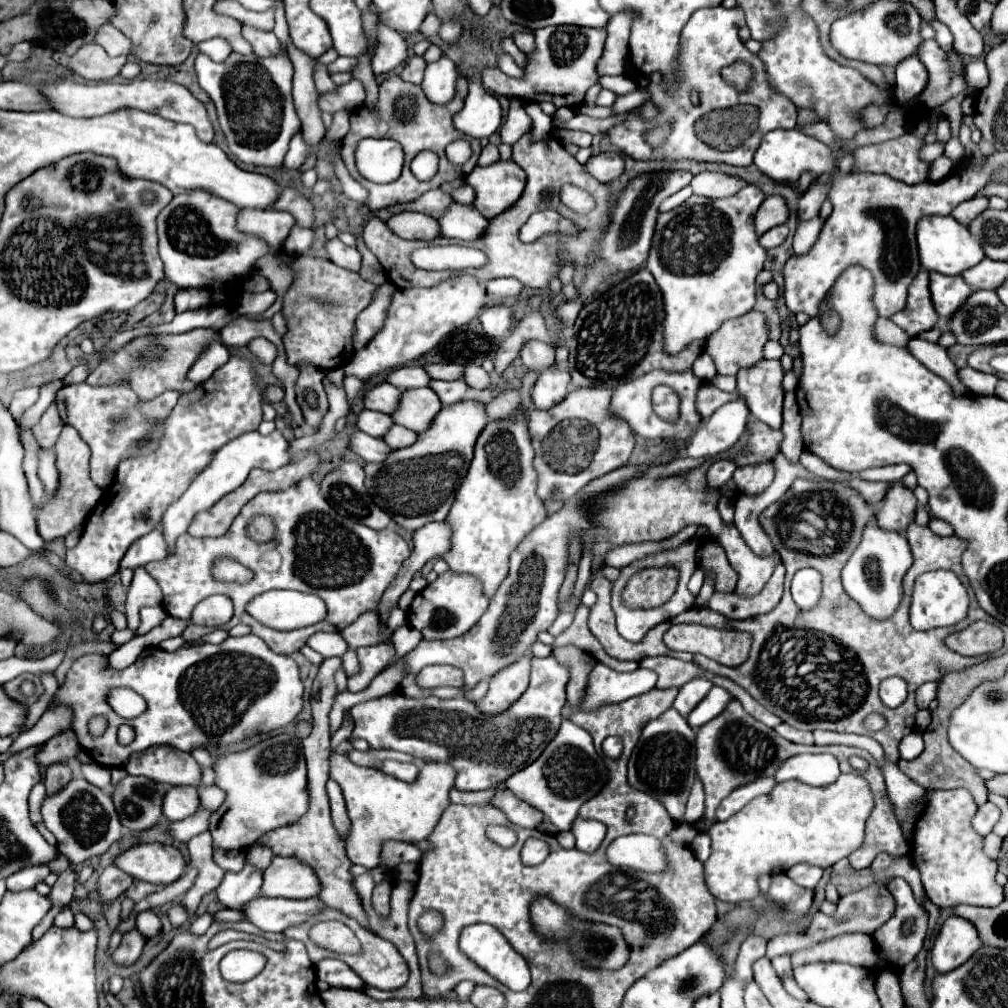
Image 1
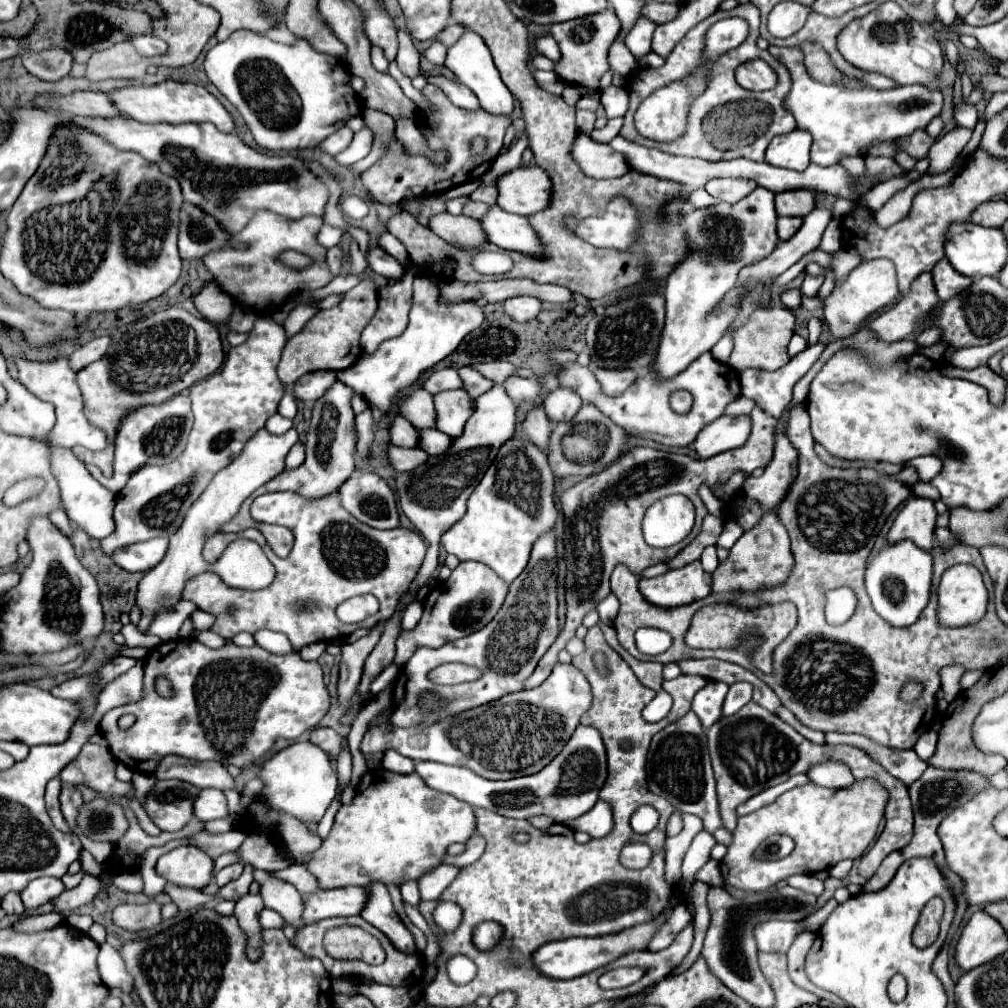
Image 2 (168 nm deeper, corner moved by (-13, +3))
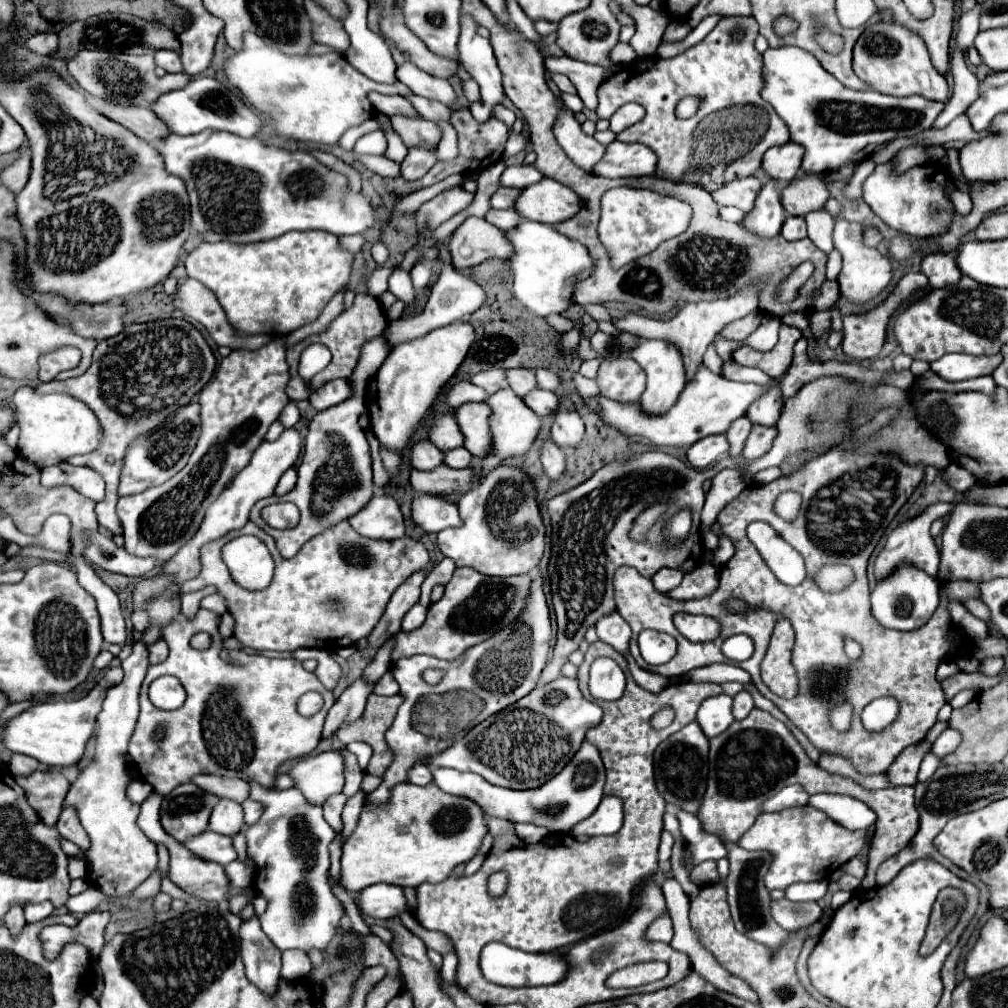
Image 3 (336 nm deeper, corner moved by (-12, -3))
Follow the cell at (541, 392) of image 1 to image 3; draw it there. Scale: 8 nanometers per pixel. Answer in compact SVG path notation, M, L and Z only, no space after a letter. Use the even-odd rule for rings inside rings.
M557 411L555 423L551 427L551 439L561 449L575 449L585 435L585 425L575 411Z

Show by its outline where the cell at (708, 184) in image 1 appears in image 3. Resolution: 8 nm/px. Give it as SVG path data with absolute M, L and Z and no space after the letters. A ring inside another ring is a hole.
M743 177L743 179L735 179L727 185L723 185L721 189L717 189L713 193L715 201L719 201L719 205L733 205L739 207L743 211L751 211L755 205L755 197L761 191L763 181L759 177Z

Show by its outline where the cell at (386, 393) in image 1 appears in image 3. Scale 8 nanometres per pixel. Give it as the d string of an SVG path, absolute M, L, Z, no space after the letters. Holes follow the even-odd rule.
M435 415L429 439L441 451L463 447L463 433L461 433L461 429L459 429L453 415Z

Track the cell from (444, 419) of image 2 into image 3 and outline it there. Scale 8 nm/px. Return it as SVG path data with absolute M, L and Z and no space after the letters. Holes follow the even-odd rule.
M467 403L455 411L455 417L465 435L465 449L473 457L485 459L491 453L491 407L487 403Z

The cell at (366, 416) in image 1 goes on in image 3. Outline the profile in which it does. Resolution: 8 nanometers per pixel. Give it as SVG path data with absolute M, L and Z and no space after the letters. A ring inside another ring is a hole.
M431 441L417 443L411 449L411 465L419 471L433 471L435 467L443 465L443 453Z

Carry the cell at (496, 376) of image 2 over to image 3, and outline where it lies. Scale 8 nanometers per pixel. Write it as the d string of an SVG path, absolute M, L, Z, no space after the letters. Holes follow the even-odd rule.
M509 369L507 381L509 381L509 387L515 393L519 393L519 397L525 397L529 391L537 389L535 371L529 371L529 369Z

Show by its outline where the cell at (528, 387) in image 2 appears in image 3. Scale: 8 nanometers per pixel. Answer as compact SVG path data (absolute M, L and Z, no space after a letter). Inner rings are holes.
M535 389L535 393L529 393L525 397L527 407L533 409L539 417L547 417L559 409L559 395L545 389Z

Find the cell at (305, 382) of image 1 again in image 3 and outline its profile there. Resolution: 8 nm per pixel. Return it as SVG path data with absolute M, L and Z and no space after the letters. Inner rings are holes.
M377 337L375 341L367 341L367 345L363 347L363 357L359 359L355 373L351 375L351 381L355 381L355 397L351 397L351 401L345 401L343 405L337 405L335 409L325 409L325 411L317 413L313 417L313 421L309 423L309 433L305 437L305 451L303 451L303 459L299 465L299 479L297 479L295 489L283 497L273 495L269 499L263 499L251 509L250 520L261 525L263 523L261 509L267 505L273 505L279 501L291 501L299 507L301 519L293 529L277 530L267 523L263 527L263 531L267 531L271 537L275 537L279 553L287 559L295 557L297 551L315 535L319 535L325 529L337 525L339 521L345 521L345 519L353 517L355 513L359 513L363 509L363 505L367 505L371 501L371 497L375 495L375 487L371 481L373 475L371 475L369 443L365 439L365 431L359 427L357 421L365 413L367 379L371 379L373 373L381 367L387 353L389 353L389 349L387 349L387 345L383 345L381 337ZM333 439L337 439L337 445L331 443ZM327 461L329 461L329 497L325 495L323 499L319 499L321 503L315 503L315 481L317 481L317 475L321 473L321 469L327 465Z

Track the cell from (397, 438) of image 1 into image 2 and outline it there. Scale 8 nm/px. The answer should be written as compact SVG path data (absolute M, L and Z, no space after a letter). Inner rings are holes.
M422 429L418 433L420 433L418 447L424 449L428 455L438 455L440 451L448 449L448 443L452 443L452 437L440 433L438 429Z

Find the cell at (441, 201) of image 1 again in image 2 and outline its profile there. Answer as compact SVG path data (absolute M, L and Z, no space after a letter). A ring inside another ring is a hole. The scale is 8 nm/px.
M468 201L468 203L464 205L464 209L462 209L462 215L466 215L466 217L474 217L474 219L480 219L480 215L484 215L484 211L488 211L488 205Z

